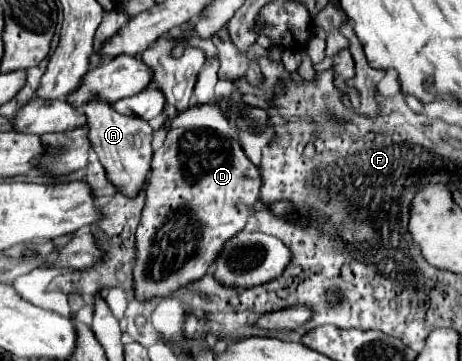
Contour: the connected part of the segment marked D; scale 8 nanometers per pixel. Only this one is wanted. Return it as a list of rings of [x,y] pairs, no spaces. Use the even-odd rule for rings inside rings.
[[[174,127],[168,131],[164,145],[154,151],[152,175],[146,185],[146,205],[136,229],[136,255],[134,255],[134,297],[148,301],[154,297],[168,297],[170,293],[200,281],[222,245],[234,237],[260,199],[260,173],[258,167],[244,155],[240,143],[232,137],[214,133],[212,129],[184,129]]]

